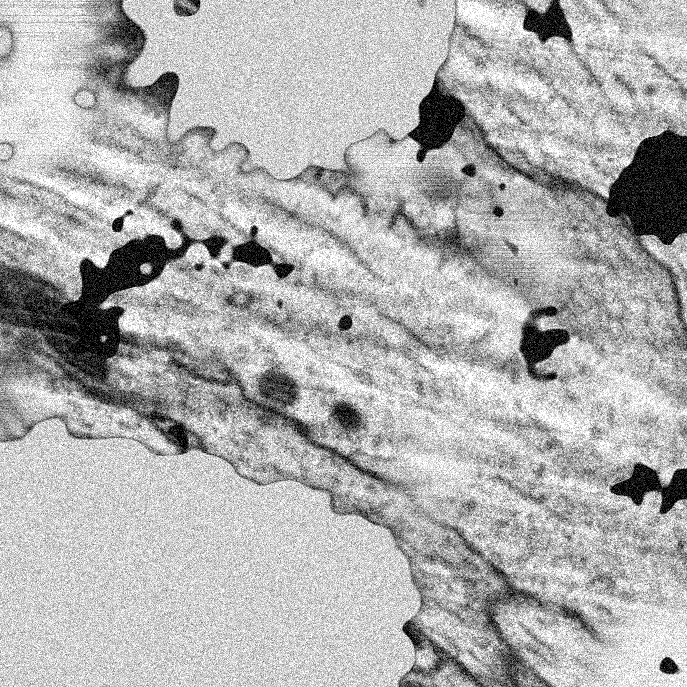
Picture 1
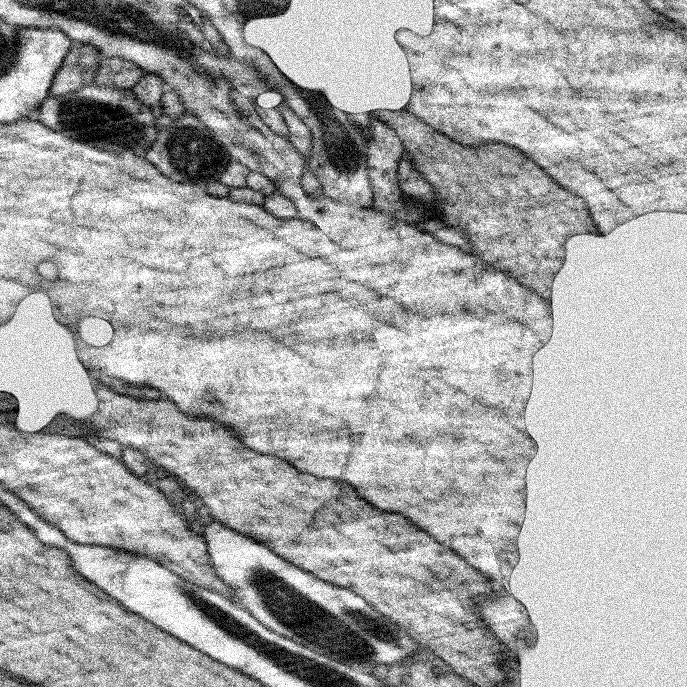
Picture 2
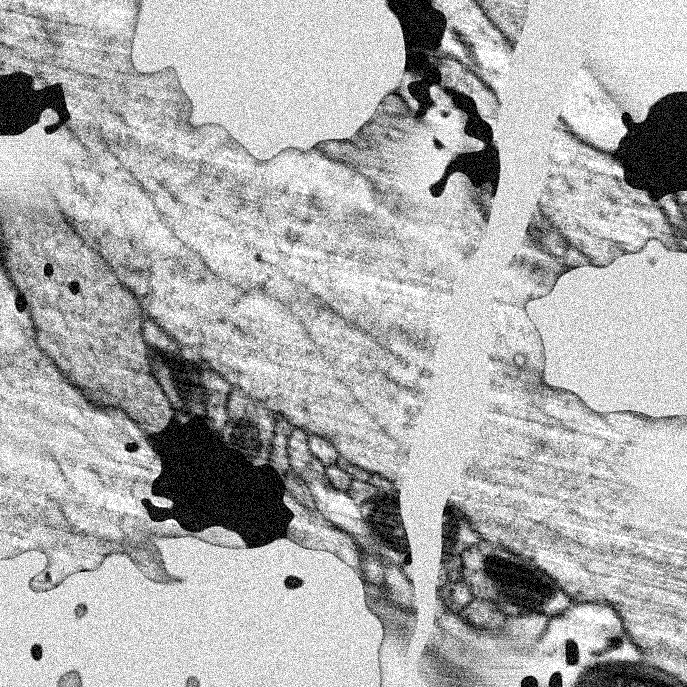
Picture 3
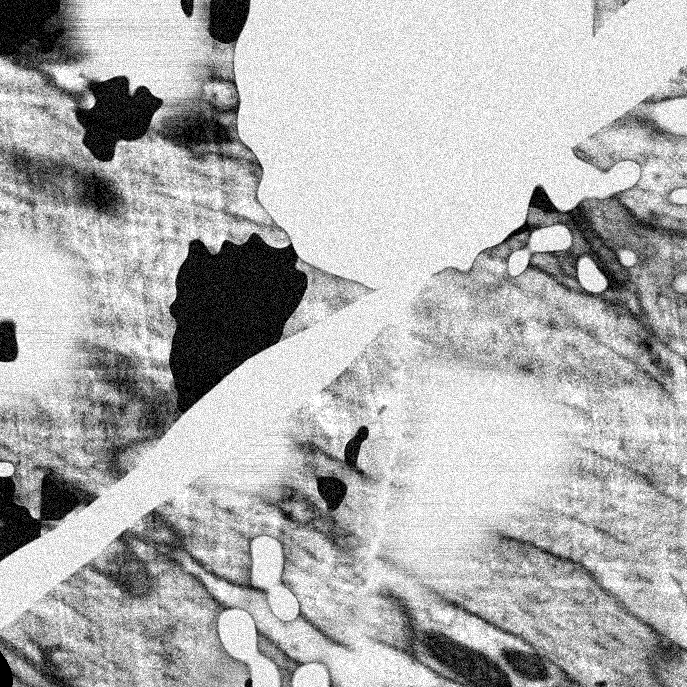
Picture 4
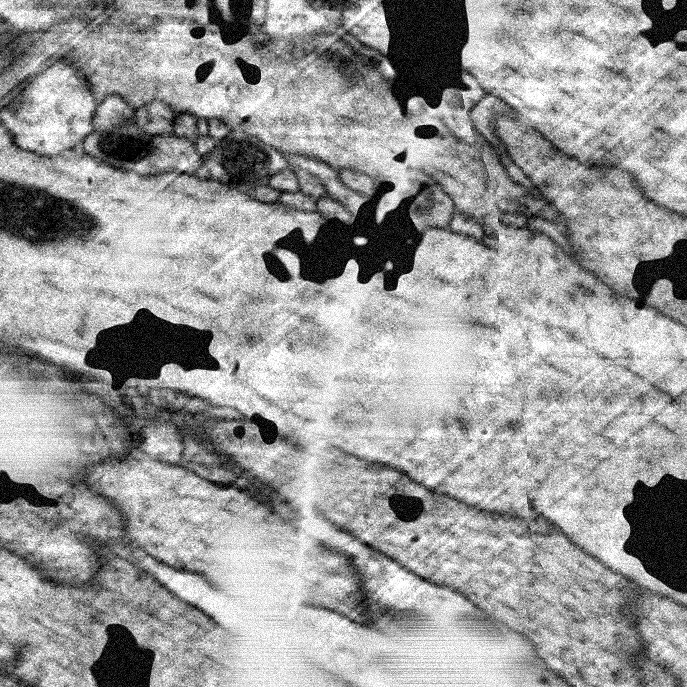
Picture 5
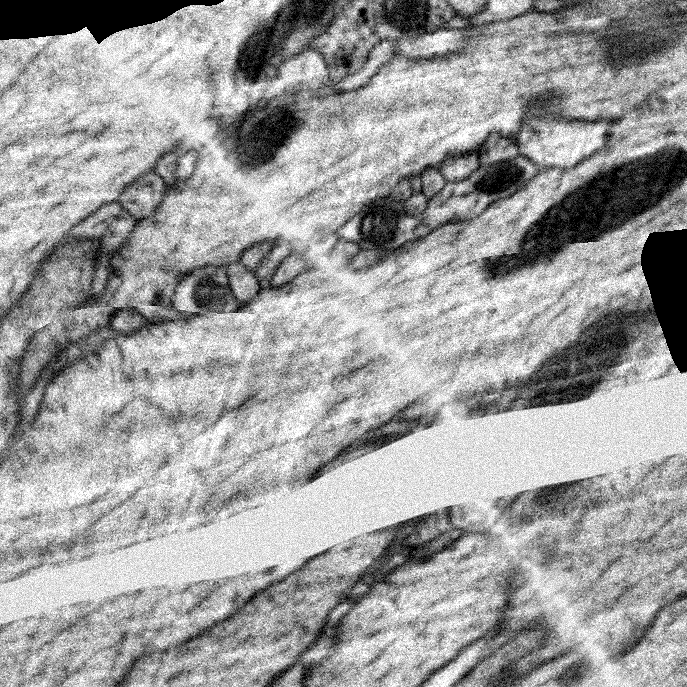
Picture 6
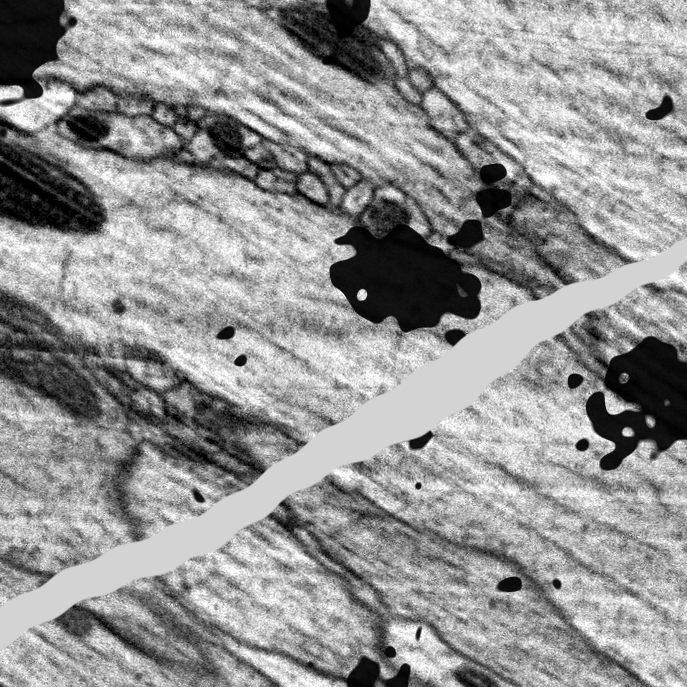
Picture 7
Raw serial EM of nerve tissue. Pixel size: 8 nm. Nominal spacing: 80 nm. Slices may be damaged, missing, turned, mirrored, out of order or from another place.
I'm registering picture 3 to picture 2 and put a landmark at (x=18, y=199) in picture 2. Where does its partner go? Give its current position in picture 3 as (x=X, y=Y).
(x=614, y=532)

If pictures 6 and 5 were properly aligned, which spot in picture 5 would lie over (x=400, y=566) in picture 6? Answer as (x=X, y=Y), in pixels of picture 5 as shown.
(x=243, y=484)

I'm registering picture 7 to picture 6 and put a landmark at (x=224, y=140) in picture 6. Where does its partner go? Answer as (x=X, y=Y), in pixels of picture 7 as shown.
(x=363, y=38)

